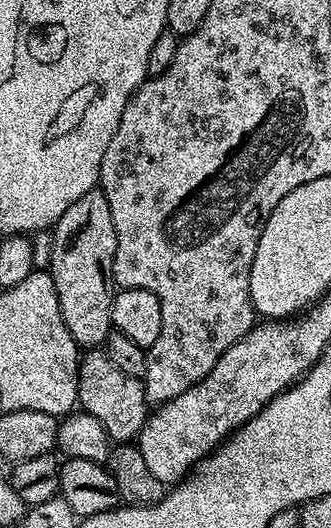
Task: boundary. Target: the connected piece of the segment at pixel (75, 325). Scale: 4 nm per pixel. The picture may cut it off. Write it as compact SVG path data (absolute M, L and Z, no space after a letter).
M91 190L70 204L68 210L56 221L51 235L50 259L48 271L54 280L60 310L72 338L83 349L90 350L102 346L106 335L112 332L110 311L116 295L114 283L114 258L118 248L115 223L112 222L111 208L107 198L100 190Z

